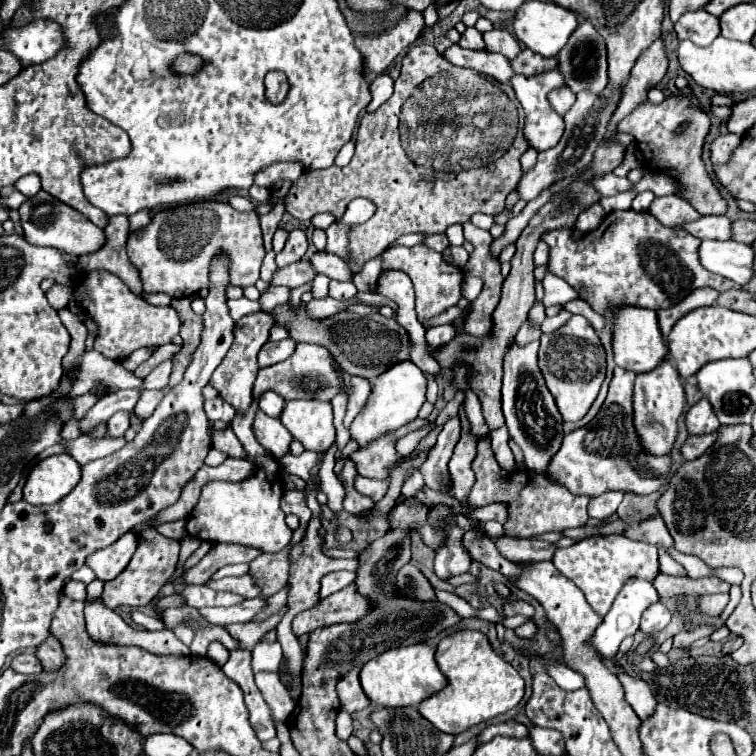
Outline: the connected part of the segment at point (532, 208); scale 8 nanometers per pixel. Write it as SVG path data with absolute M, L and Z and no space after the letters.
M550 191L548 195L540 195L540 199L538 199L536 203L528 203L528 205L522 209L522 213L520 213L520 215L512 217L512 219L506 223L506 233L504 233L496 243L492 243L492 249L496 251L496 257L500 255L502 247L506 247L508 243L514 243L514 241L518 239L520 231L528 225L528 221L530 221L530 219L532 219L532 215L540 209L540 205L544 205L544 203L550 199L550 195L552 195L552 193L554 193L554 191Z

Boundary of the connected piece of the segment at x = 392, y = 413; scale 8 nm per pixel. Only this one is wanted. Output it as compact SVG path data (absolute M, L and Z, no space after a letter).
M400 361L372 381L372 393L350 425L350 435L364 447L384 431L394 431L404 423L416 419L420 407L426 401L426 379L412 361Z

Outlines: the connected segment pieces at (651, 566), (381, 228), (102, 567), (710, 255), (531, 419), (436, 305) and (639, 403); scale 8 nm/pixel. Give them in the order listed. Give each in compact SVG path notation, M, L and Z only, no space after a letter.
M622 535L592 537L578 541L566 549L556 549L552 563L586 595L590 607L602 617L610 611L616 595L620 593L620 589L628 579L638 577L638 579L654 581L654 577L660 573L656 547L642 541L630 541Z
M414 45L406 55L404 55L404 59L402 59L402 71L400 71L400 77L394 81L394 95L376 111L376 113L366 113L364 117L362 117L362 121L360 121L360 127L358 127L358 137L356 137L356 153L354 153L354 157L352 157L352 163L350 165L346 165L346 167L328 167L328 169L312 169L312 171L304 171L304 175L300 175L300 179L296 181L296 183L292 183L292 187L290 187L290 191L288 191L288 199L286 199L286 211L294 216L296 219L300 221L309 221L312 216L320 213L332 213L334 217L336 217L336 221L340 221L342 219L342 215L344 215L344 209L346 209L346 205L352 201L352 199L356 199L356 197L366 197L366 199L370 199L374 205L376 205L376 213L372 215L372 219L370 221L366 221L364 225L354 225L352 229L350 229L350 241L348 241L348 251L350 251L350 259L348 259L348 267L350 267L350 271L352 271L352 277L354 275L358 275L360 271L362 271L362 267L364 267L364 263L366 261L370 261L370 259L376 259L392 241L396 241L400 235L406 235L406 233L444 233L450 225L454 225L454 223L466 223L468 219L470 219L470 215L472 213L488 213L488 215L494 215L494 213L500 213L502 211L502 207L504 207L504 201L506 201L506 197L508 197L508 193L513 191L522 176L522 165L520 165L520 157L522 157L522 153L528 149L528 141L524 139L523 135L523 127L524 127L524 117L521 122L519 120L518 114L518 132L514 139L514 143L512 143L512 147L500 157L500 159L496 159L496 163L490 163L488 167L474 167L472 171L458 171L458 173L442 173L442 171L428 171L428 167L416 167L416 163L412 163L412 159L408 159L408 155L406 155L406 151L402 149L402 143L400 143L400 133L398 133L398 115L400 115L400 107L402 107L402 103L410 97L410 93L424 81L424 79L430 79L432 75L436 75L436 73L440 73L440 71L444 71L444 67L440 67L440 59L444 59L432 45Z
M126 533L110 547L104 547L100 551L94 551L86 557L86 565L96 573L96 579L110 581L114 579L124 567L128 565L128 559L136 551L136 535Z
M702 241L698 257L704 269L744 285L752 279L752 249L736 241Z
M516 341L508 345L504 353L504 387L502 387L502 409L506 417L506 427L510 439L522 449L524 465L534 473L546 473L552 457L562 445L562 415L546 389L544 377L536 365L538 343L518 345Z
M414 245L414 247L392 247L386 249L382 253L384 259L384 269L398 269L404 271L416 291L416 315L420 319L420 323L440 315L442 311L446 311L448 307L456 305L460 301L460 287L462 287L462 269L454 267L450 263L444 263L442 255L436 253L434 249L426 247L426 245Z
M668 357L656 369L636 375L632 407L634 407L634 429L640 439L642 449L648 455L668 453L672 449L676 433L678 433L678 427L676 427L678 417L686 411L684 389L682 389L678 371L676 371L676 367L672 367Z

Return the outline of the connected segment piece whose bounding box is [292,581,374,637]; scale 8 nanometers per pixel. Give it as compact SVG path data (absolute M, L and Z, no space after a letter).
M352 581L344 589L332 593L326 599L320 599L312 611L304 611L302 615L296 615L292 621L292 631L296 637L304 633L312 633L314 629L334 625L334 623L354 623L368 615L368 611L374 609L374 603L360 595L356 589L356 583Z

